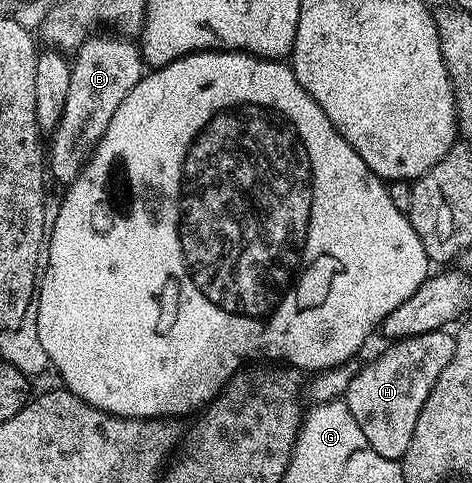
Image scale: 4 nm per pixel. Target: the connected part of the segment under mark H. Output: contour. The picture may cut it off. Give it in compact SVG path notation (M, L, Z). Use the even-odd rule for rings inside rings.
M435 329L426 335L393 341L387 347L389 349L378 354L365 369L355 370L343 400L348 402L350 415L354 415L358 427L362 427L366 443L370 443L378 455L400 461L406 455L406 447L410 447L414 425L434 383L438 383L438 375L442 375L450 359L454 359L456 338L451 332Z

